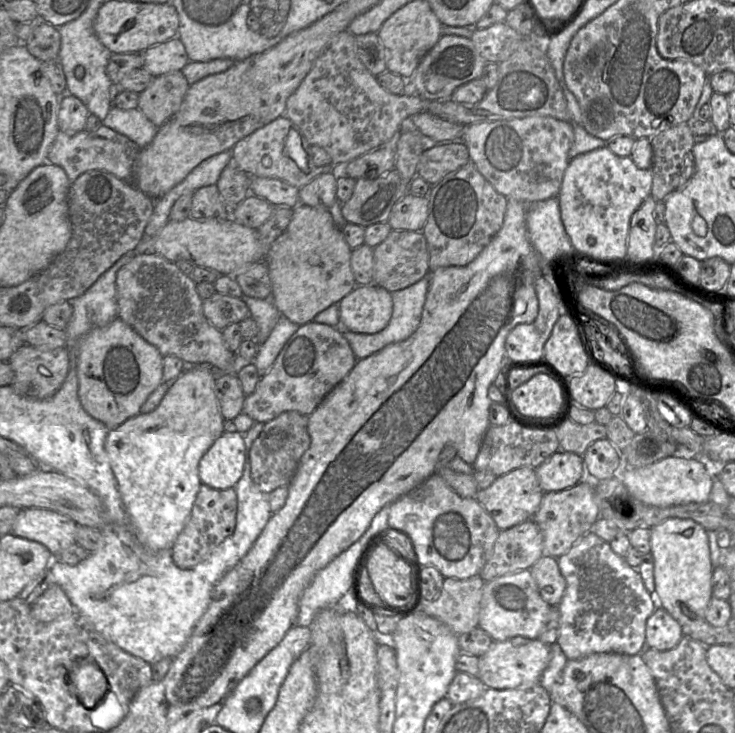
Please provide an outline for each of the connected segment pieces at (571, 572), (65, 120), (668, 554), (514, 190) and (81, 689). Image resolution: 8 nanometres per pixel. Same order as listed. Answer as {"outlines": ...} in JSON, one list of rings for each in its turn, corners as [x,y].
{"outlines":[[[[588,532],[564,555],[557,558],[561,574],[566,580],[564,595],[558,604],[560,626],[557,643],[568,660],[576,660],[594,653],[640,654],[645,643],[646,622],[655,611],[650,593],[637,569],[613,552],[608,542]]],[[[65,93],[58,104],[58,129],[67,135],[74,135],[85,129],[89,110],[77,97]]],[[[668,518],[651,528],[651,551],[654,558],[654,583],[662,607],[680,625],[705,618],[712,599],[712,572],[707,530],[692,519]]],[[[531,116],[465,125],[462,142],[467,146],[470,160],[494,189],[507,199],[536,203],[557,197],[564,173],[569,165],[569,150],[574,140],[574,124],[548,116]]],[[[79,663],[68,675],[70,685],[80,702],[93,709],[108,692],[104,672],[95,663]]]]}

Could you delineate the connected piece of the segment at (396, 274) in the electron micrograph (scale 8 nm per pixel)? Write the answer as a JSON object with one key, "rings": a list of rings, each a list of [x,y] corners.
{"rings":[[[392,230],[383,242],[373,248],[373,259],[373,281],[389,292],[415,284],[430,271],[428,246],[422,231]]]}

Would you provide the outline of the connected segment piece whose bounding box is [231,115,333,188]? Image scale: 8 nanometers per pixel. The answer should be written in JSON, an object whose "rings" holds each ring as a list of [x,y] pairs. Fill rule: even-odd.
{"rings":[[[282,115],[239,140],[231,149],[232,163],[251,177],[275,178],[301,188],[320,174],[330,171],[333,165],[316,166],[311,149],[300,129]]]}

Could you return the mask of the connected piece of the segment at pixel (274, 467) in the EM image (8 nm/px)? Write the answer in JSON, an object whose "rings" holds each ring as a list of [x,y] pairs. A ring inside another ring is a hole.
{"rings":[[[286,411],[264,423],[263,429],[250,449],[251,478],[265,493],[288,486],[293,479],[302,455],[310,446],[308,416]]]}

